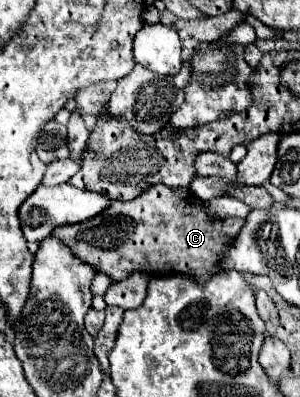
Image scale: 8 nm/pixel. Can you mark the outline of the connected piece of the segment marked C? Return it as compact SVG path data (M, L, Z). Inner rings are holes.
M155 184L149 186L143 194L139 194L137 198L129 200L129 202L117 202L111 200L111 206L107 206L107 210L103 210L103 214L97 214L95 218L89 218L87 222L77 222L71 226L59 226L53 230L53 234L57 238L61 238L71 252L81 258L83 262L91 264L97 272L103 272L107 276L111 276L111 280L123 280L129 278L129 274L133 274L135 270L143 272L143 274L185 274L189 276L193 282L207 282L211 280L211 276L223 272L223 254L227 252L227 248L231 246L235 234L239 234L239 230L243 228L241 218L215 218L207 212L205 204L197 204L195 194L191 194L189 188L171 188L171 186L163 186L163 184Z

